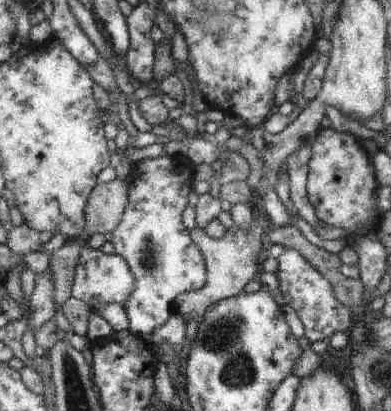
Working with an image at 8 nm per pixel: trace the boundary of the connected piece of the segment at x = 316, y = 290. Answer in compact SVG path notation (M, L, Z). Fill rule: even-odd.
M281 245L284 250L277 257L277 270L274 274L278 279L280 296L284 304L288 304L296 313L304 327L303 336L311 343L329 338L337 332L345 333L352 328L352 312L342 306L335 298L330 282L313 268L300 252Z

